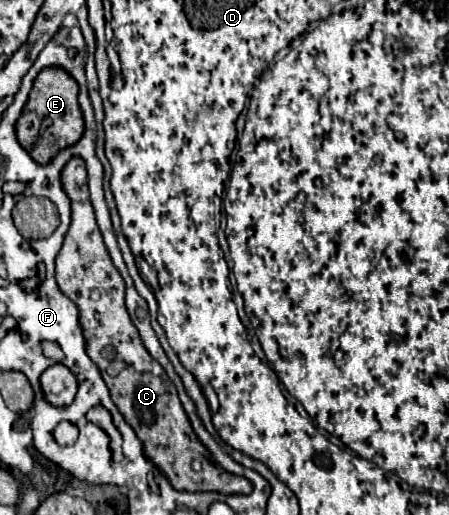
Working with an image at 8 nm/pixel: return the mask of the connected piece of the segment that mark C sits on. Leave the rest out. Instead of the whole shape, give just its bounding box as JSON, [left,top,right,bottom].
[56,157,252,495]

